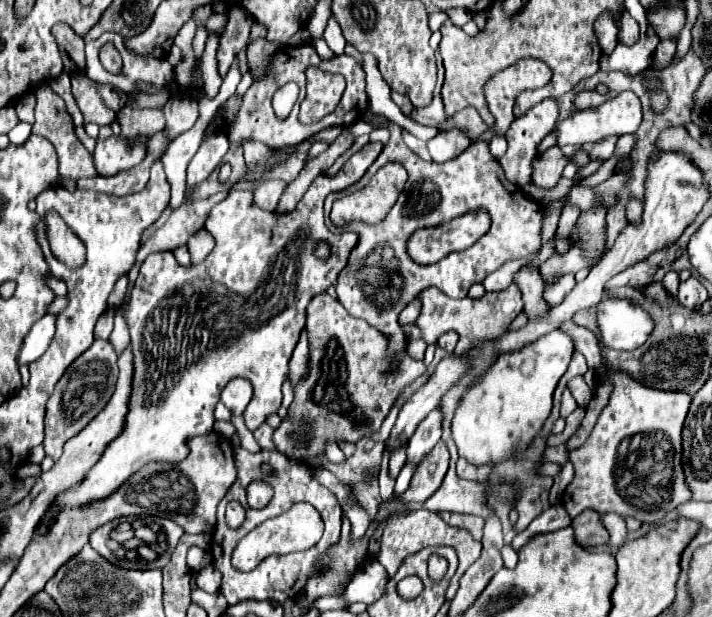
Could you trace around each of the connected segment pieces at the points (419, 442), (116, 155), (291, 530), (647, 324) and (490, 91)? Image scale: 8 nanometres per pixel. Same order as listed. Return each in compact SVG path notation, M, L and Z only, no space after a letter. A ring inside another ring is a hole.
M437 407L435 411L431 411L415 429L415 433L409 439L409 447L407 447L407 463L401 469L399 477L397 477L397 485L393 495L399 497L407 491L409 481L419 465L419 461L435 447L435 443L441 439L441 425L443 425L443 411Z
M115 135L107 141L97 141L97 147L93 151L97 175L115 175L141 163L145 157L145 141L145 137L121 139Z
M297 503L287 513L269 519L259 527L255 527L251 533L247 533L233 551L233 567L239 571L253 571L269 555L305 551L313 547L315 539L321 539L321 535L323 535L323 521L319 511L315 511L315 507L311 507L309 503Z
M603 299L597 305L597 325L603 347L619 351L641 347L653 331L649 313L627 299Z
M523 59L511 65L509 69L491 77L485 85L485 97L489 111L495 117L493 127L489 129L495 135L505 135L513 121L513 103L515 95L525 89L539 89L551 81L551 69L539 59Z

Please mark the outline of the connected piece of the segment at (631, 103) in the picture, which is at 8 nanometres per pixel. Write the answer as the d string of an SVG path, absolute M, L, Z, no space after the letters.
M623 91L619 95L615 95L613 99L605 101L603 105L595 107L595 109L585 109L585 111L577 111L573 117L565 119L563 123L557 125L557 143L559 145L575 145L581 147L585 143L593 143L599 139L605 139L609 135L621 137L621 135L629 135L635 133L637 127L641 123L641 101L633 91Z

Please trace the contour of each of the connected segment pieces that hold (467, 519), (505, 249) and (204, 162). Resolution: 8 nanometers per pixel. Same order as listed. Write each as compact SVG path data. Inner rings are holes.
M440 511L438 513L443 517L444 521L447 521L447 524L466 529L473 536L473 539L477 539L477 541L481 540L485 524L485 520L482 517L448 511Z
M366 111L362 119L371 125L384 126L390 131L391 136L377 161L367 169L359 183L363 183L365 187L367 180L377 173L377 169L381 169L389 161L401 163L407 169L409 179L397 203L391 207L383 221L375 225L363 221L349 223L353 225L353 231L359 233L359 243L349 257L349 265L343 269L343 275L339 275L337 299L343 303L349 315L365 319L371 327L387 335L387 355L393 357L395 353L407 347L403 329L397 323L399 313L427 287L437 287L451 299L463 299L467 297L467 291L473 283L481 283L503 263L535 253L541 247L539 233L543 221L543 207L537 201L523 195L523 191L517 185L507 181L503 167L489 153L489 139L473 143L469 149L465 149L459 157L451 161L433 163L421 161L403 143L401 127L396 123L371 111ZM479 207L491 213L493 223L491 229L475 245L471 245L465 251L451 253L435 265L421 267L415 261L411 261L405 245L415 229L425 225L447 223Z
M215 131L207 137L187 167L187 185L197 185L205 181L215 167L219 167L223 155L229 151L229 139L225 133Z

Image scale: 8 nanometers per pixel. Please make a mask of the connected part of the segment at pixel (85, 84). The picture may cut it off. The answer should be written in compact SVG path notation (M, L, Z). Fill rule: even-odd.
M79 73L71 77L71 85L73 85L73 97L81 113L85 115L85 123L97 123L101 127L101 125L111 125L115 121L115 113L109 107L105 107L95 81Z

